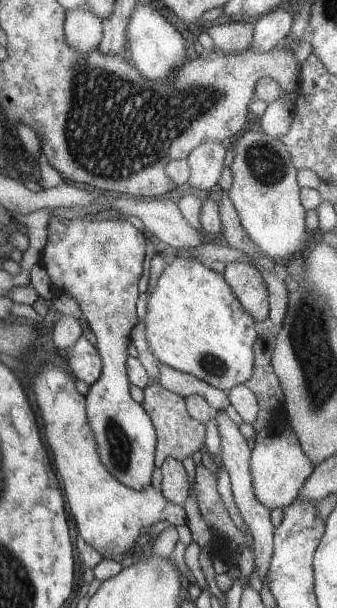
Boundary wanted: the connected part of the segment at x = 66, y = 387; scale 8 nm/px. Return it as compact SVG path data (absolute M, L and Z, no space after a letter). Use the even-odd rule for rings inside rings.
M51 362L44 364L41 372L40 368L38 370L31 384L34 400L44 425L46 442L48 446L52 444L54 468L62 478L64 498L82 541L101 558L109 559L127 551L138 552L133 542L141 535L140 528L147 529L161 521L168 521L174 527L184 525L185 515L181 506L167 502L160 494L161 490L150 485L135 491L106 472L96 452L94 432L90 432L84 396L74 388L75 380Z

